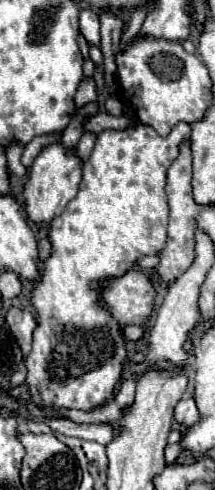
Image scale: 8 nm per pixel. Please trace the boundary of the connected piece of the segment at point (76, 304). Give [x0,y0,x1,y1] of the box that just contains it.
[25,123,191,411]

